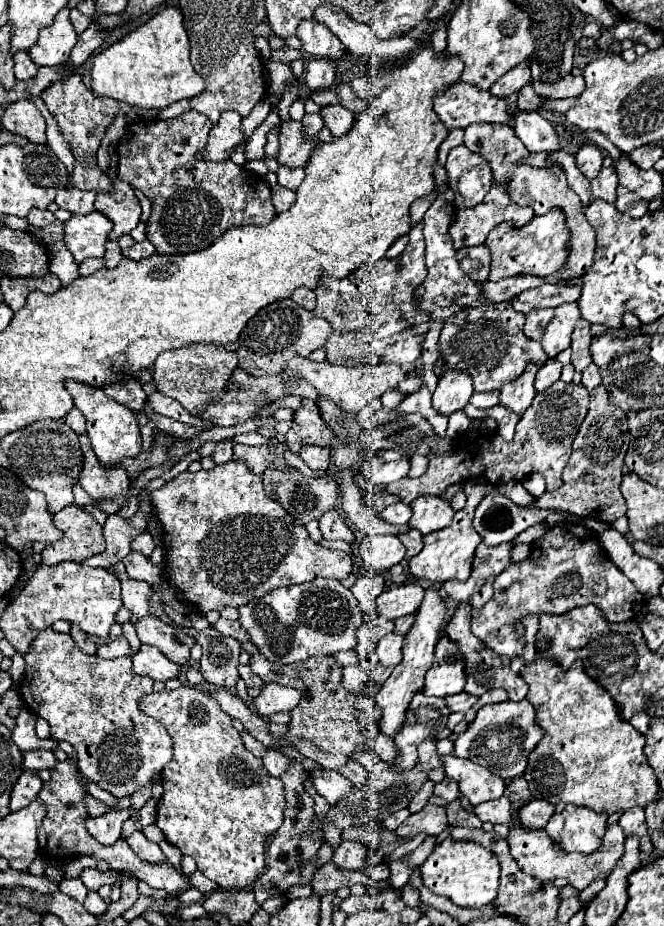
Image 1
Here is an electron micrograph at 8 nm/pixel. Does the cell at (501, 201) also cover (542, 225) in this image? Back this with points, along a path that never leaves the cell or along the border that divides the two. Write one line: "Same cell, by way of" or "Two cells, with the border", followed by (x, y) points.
Two cells, with the border (485, 245), (491, 230), (498, 225), (512, 224), (516, 225), (516, 227), (523, 227), (536, 215)

